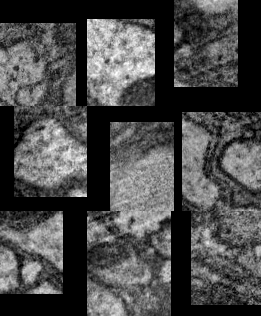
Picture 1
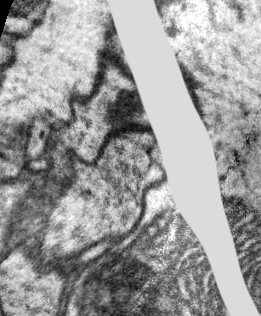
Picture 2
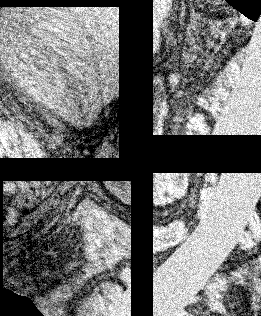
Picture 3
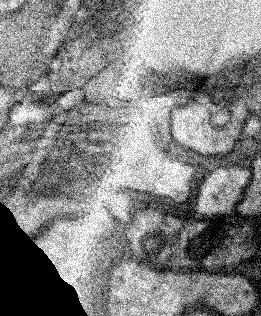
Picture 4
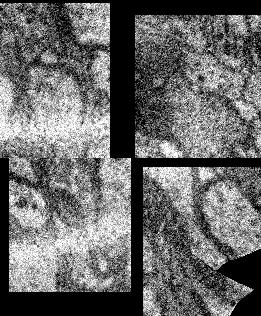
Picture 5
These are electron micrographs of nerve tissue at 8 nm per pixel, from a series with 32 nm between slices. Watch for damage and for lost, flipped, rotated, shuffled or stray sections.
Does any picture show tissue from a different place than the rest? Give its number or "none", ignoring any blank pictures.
2

